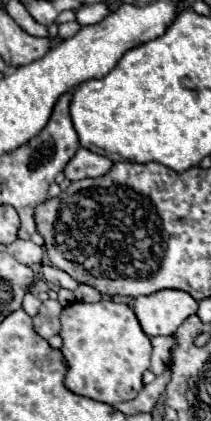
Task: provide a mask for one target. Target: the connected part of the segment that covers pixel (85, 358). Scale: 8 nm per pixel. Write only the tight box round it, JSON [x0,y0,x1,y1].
[60,300,152,404]

